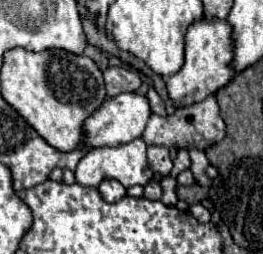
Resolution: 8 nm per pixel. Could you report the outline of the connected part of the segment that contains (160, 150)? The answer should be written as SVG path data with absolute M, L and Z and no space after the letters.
M148 146L148 164L152 168L152 172L160 172L160 174L170 174L172 170L172 160L168 156L168 148L164 146Z

